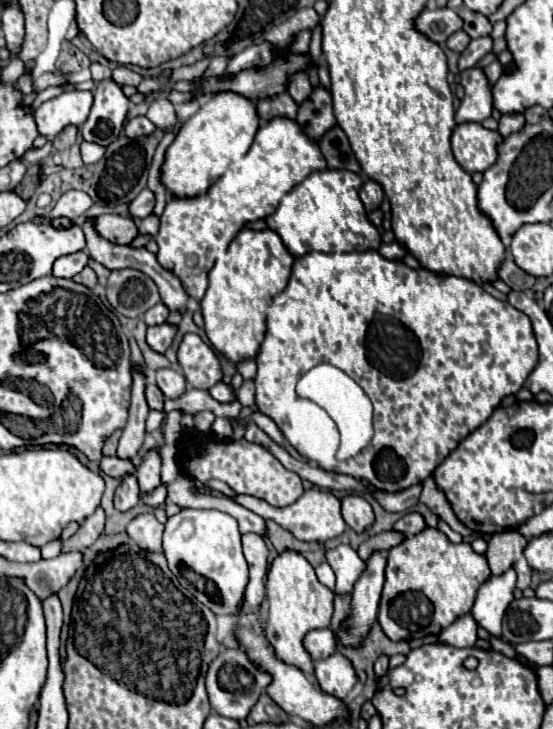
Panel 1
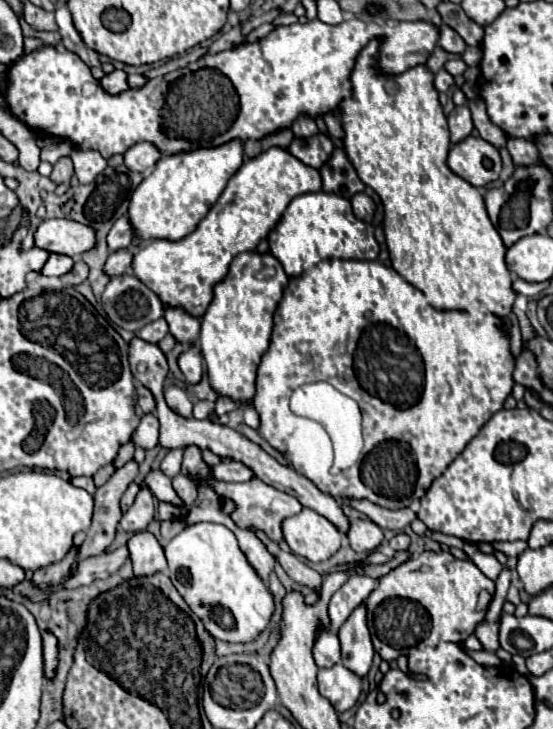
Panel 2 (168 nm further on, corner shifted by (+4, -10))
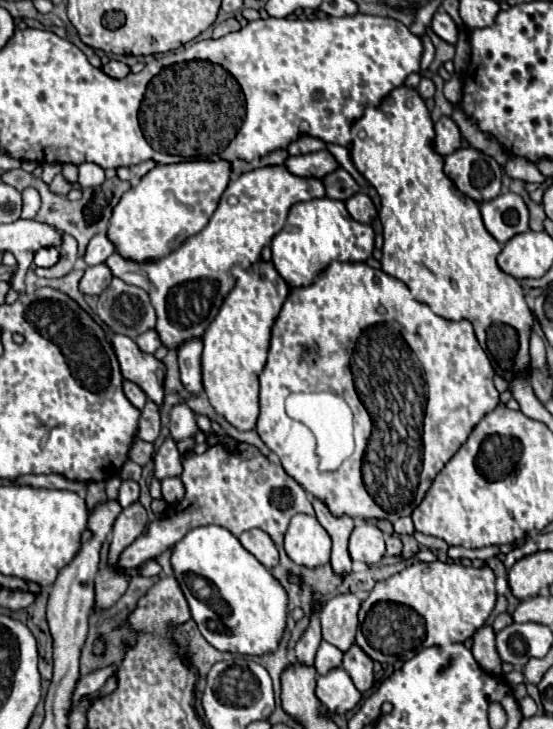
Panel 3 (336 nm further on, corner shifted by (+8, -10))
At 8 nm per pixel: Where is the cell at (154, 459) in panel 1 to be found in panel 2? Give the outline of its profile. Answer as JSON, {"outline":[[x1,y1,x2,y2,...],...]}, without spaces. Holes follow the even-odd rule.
{"outline":[[141,490,133,502,133,506,123,514,121,518,121,528,129,534,137,534,143,532,147,528,147,524,153,520,155,516,155,502,153,502,153,494,149,490]]}

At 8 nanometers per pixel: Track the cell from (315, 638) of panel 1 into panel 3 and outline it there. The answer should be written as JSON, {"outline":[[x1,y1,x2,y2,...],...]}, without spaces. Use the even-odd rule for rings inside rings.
{"outline":[[321,640,321,646,319,646,317,656,315,656,315,668,319,674,327,674,327,670,341,666,341,658,343,658,343,652,339,648]]}

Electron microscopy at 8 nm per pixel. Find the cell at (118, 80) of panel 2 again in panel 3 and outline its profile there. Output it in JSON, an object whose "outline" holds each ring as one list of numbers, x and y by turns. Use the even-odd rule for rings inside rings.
{"outline":[[111,60,109,64,103,66,103,72,105,72,107,76,111,76,111,78,125,78,125,76,129,74,129,66,123,64,123,62]]}

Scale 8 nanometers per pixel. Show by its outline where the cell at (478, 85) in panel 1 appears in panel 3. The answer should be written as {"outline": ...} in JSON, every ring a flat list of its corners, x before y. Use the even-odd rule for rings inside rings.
{"outline":[[441,116,435,122,435,150,441,156,455,152,461,146,461,130,451,116]]}

